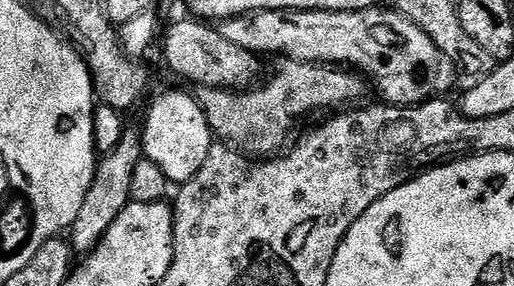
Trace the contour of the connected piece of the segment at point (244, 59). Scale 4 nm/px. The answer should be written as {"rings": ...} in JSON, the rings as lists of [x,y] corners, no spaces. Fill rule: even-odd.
{"rings":[[[193,17],[188,18],[177,21],[167,31],[164,30],[163,53],[170,69],[197,83],[196,86],[199,87],[224,87],[236,91],[248,88],[255,81],[253,79],[259,69],[260,62],[255,54],[231,43],[212,24]]]}

